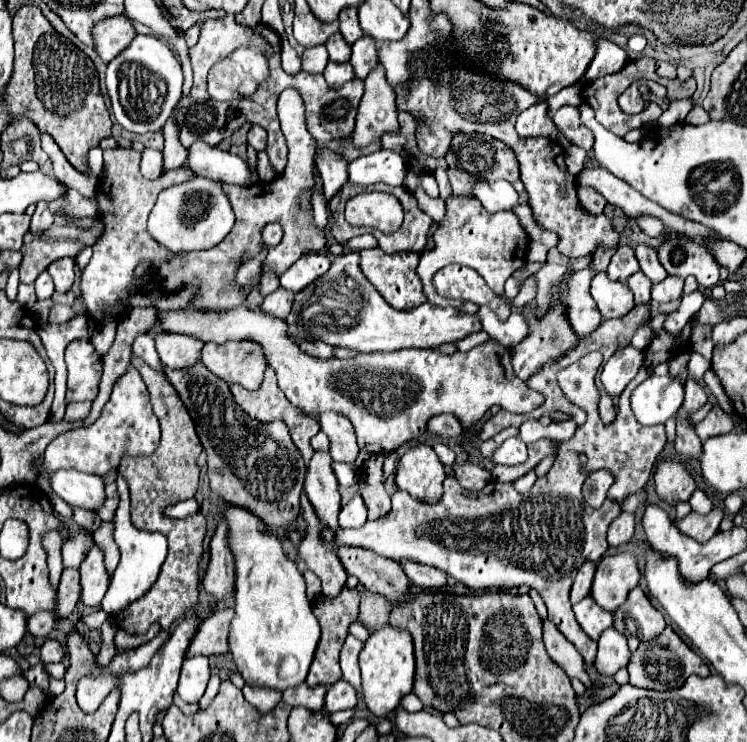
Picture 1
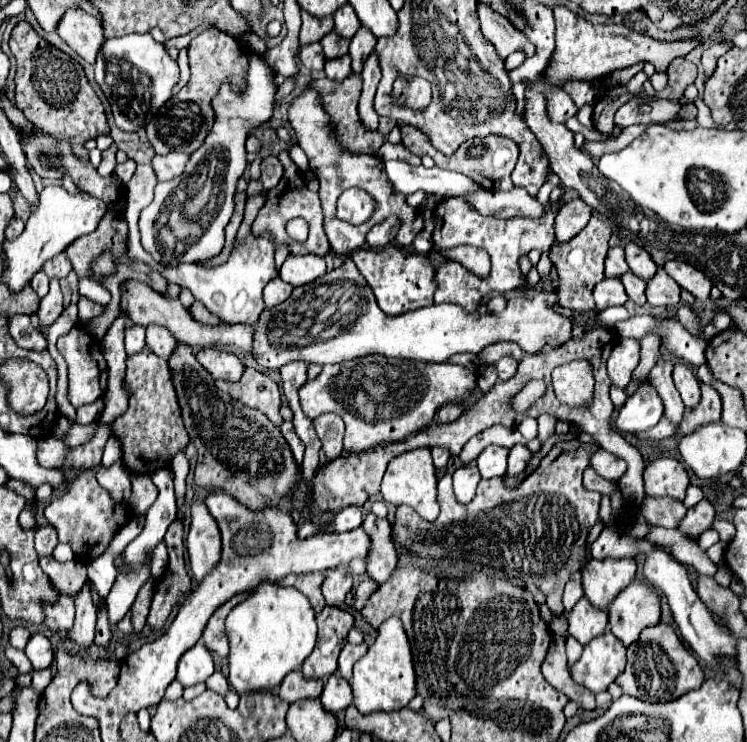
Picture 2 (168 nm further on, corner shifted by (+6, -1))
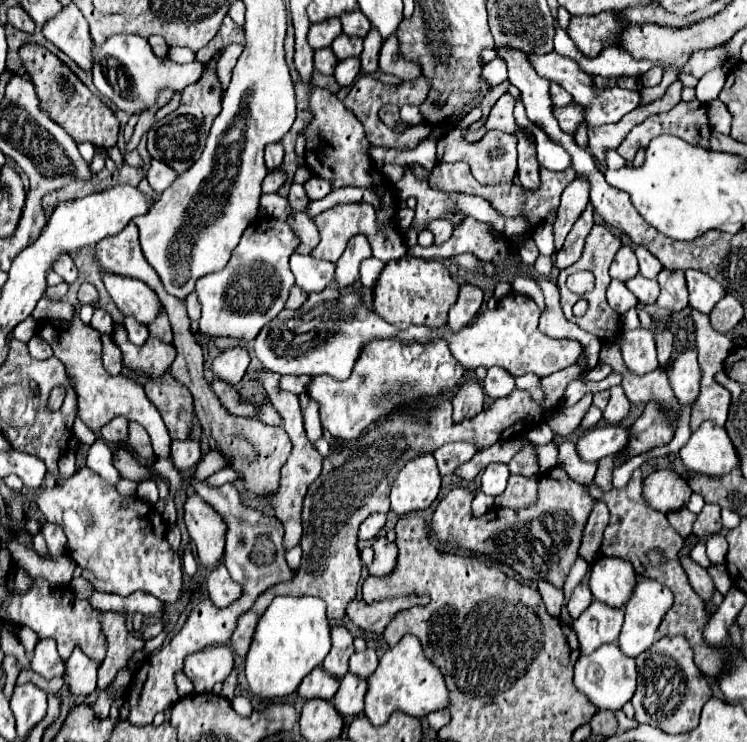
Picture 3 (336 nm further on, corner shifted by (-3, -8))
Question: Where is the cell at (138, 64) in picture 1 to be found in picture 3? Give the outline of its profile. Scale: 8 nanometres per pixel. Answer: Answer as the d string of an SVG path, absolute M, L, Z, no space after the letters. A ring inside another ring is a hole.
M119 34L119 36L111 36L107 40L107 44L103 44L101 48L95 50L95 64L93 64L93 84L97 86L97 90L107 96L109 100L115 102L115 106L123 112L127 112L129 116L141 116L145 110L149 110L151 106L157 104L157 98L163 90L183 90L185 86L189 86L191 82L199 80L203 72L203 64L201 62L191 62L191 64L175 64L169 58L159 58L153 50L151 44L145 38L139 36L127 36L127 34Z

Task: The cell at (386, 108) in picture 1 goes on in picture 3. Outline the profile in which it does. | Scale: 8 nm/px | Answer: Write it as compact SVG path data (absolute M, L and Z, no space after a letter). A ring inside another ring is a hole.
M391 36L391 40L385 40L381 54L379 54L379 70L386 74L392 74L403 82L404 77L414 81L421 76L421 68L409 60L403 60L403 56L399 56L399 44L397 44L397 36Z

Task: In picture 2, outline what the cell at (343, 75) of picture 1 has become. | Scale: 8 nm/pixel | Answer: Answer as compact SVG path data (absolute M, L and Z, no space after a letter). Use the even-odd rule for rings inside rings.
M342 55L338 59L328 59L326 61L326 77L334 81L344 81L352 69L350 69L350 55Z

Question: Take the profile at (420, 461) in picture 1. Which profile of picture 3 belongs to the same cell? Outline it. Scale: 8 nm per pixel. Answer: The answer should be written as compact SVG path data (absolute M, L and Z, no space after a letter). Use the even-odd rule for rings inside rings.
M423 454L411 460L391 486L391 510L397 516L425 510L439 494L441 476L433 454Z

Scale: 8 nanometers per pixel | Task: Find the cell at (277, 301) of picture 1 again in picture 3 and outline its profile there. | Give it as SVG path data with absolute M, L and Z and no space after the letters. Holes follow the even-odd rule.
M293 286L291 292L289 292L289 298L287 298L285 308L289 308L289 310L297 310L305 300L307 300L307 292L303 292L299 286Z

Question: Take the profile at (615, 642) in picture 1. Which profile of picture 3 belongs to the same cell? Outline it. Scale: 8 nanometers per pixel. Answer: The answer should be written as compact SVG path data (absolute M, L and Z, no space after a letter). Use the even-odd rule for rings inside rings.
M603 644L589 656L579 656L575 664L575 686L581 690L597 708L603 710L619 710L625 702L631 700L635 694L635 660L623 656L617 644Z

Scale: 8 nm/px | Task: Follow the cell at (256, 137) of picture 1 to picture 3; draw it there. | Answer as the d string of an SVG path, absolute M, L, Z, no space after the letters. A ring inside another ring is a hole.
M277 142L277 144L269 144L267 148L265 148L265 166L269 168L269 170L273 170L273 168L277 168L279 164L283 162L283 146Z

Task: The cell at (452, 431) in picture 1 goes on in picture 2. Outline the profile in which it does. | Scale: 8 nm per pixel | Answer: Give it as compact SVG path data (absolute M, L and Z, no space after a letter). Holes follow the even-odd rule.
M446 403L446 405L442 405L442 409L438 411L438 419L440 419L442 423L452 423L454 419L460 417L462 411L464 411L462 405L458 405L458 403Z

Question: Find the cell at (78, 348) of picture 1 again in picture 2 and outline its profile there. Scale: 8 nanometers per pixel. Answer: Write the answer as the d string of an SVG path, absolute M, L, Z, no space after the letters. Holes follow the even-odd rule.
M72 327L70 333L62 335L58 339L58 351L68 363L68 381L70 381L70 393L68 399L74 405L74 409L80 409L82 405L94 403L108 391L108 369L102 357L102 347L96 337L90 337L90 333L80 331L80 327Z

